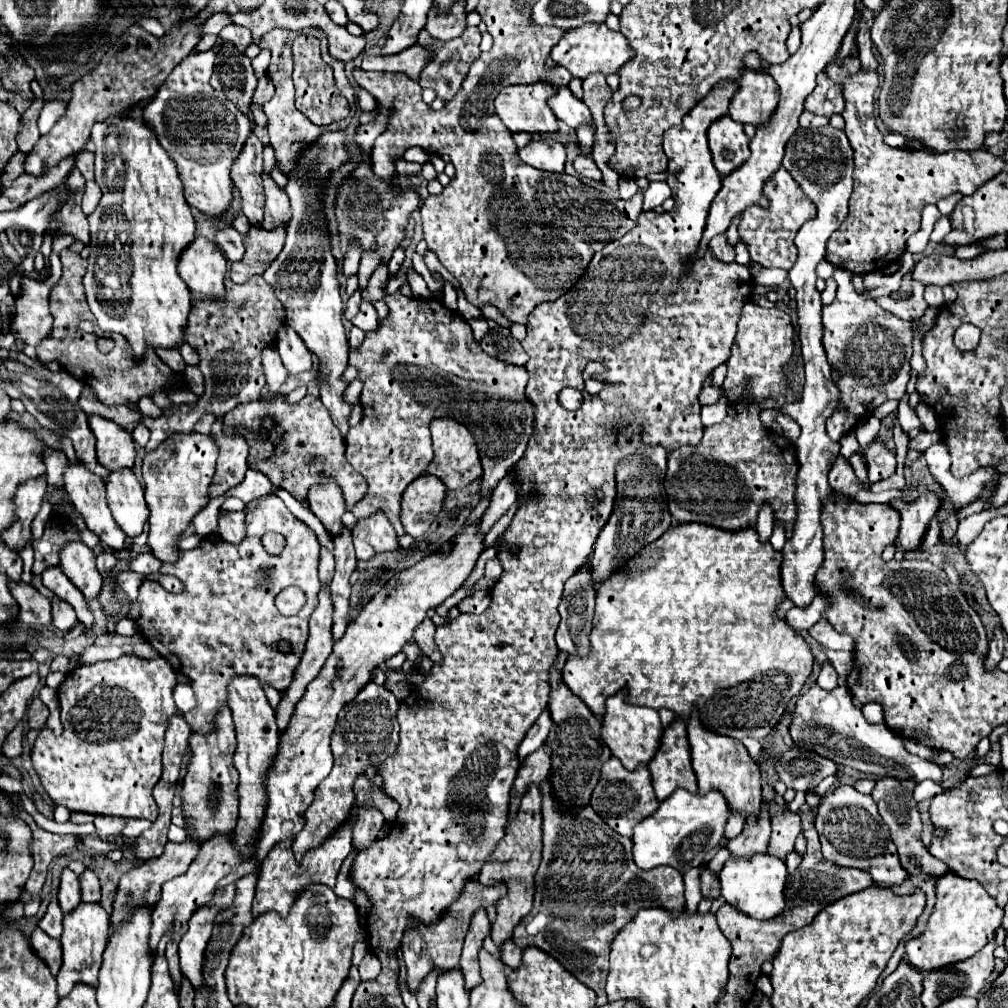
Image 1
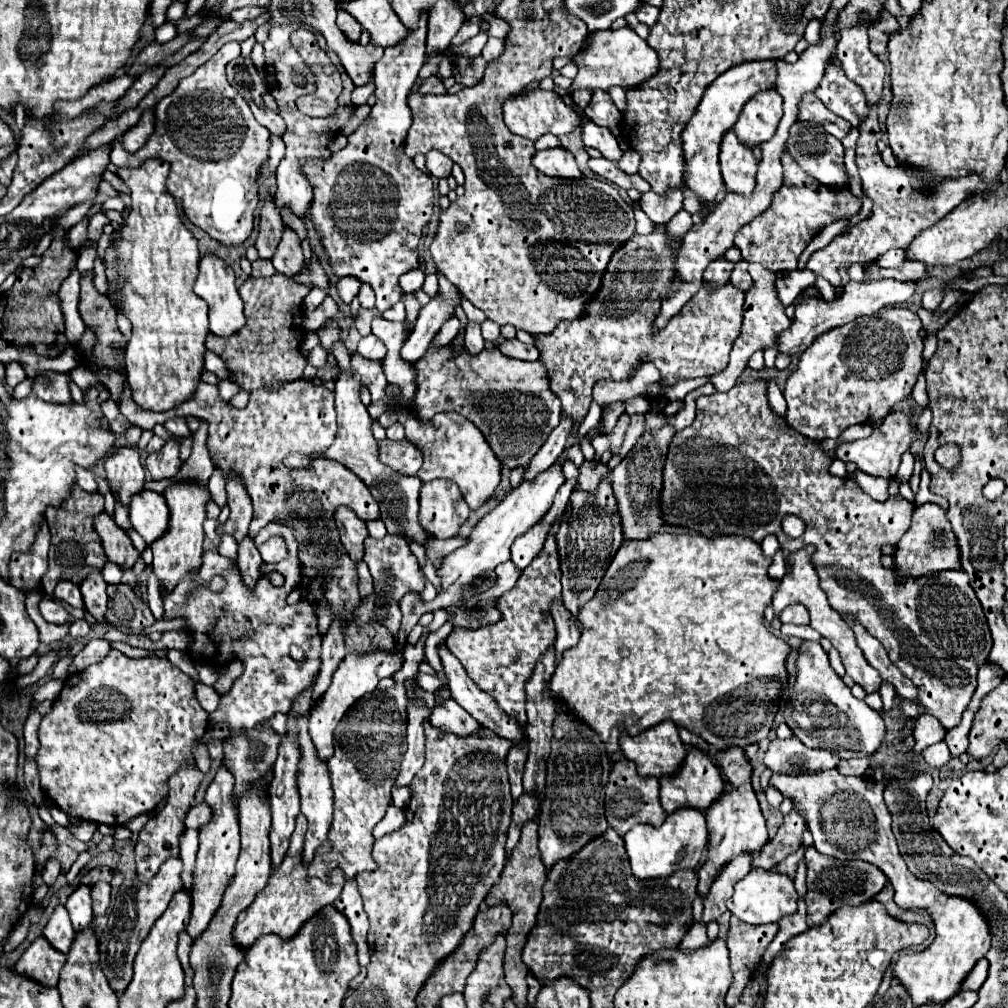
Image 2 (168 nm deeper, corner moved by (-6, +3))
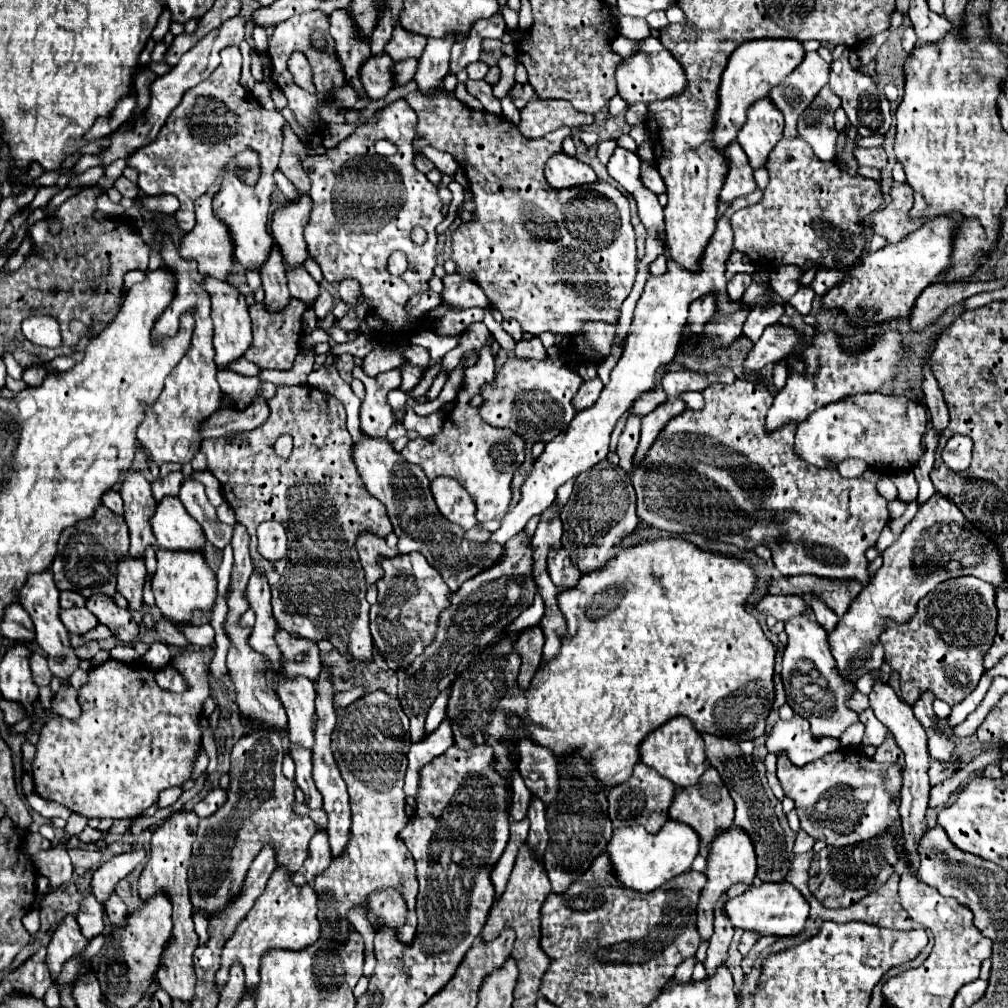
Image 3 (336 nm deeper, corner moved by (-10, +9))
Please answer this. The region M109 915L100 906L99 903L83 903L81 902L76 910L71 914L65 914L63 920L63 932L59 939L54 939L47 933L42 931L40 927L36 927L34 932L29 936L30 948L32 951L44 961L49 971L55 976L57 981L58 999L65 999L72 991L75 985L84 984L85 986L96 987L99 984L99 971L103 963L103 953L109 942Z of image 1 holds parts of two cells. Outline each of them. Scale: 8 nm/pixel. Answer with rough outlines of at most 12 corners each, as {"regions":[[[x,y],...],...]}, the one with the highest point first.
{"regions":[[[81,902],[65,914],[58,999],[96,987],[109,915]],[[36,927],[29,936],[30,948],[52,975],[60,972],[62,947]]]}

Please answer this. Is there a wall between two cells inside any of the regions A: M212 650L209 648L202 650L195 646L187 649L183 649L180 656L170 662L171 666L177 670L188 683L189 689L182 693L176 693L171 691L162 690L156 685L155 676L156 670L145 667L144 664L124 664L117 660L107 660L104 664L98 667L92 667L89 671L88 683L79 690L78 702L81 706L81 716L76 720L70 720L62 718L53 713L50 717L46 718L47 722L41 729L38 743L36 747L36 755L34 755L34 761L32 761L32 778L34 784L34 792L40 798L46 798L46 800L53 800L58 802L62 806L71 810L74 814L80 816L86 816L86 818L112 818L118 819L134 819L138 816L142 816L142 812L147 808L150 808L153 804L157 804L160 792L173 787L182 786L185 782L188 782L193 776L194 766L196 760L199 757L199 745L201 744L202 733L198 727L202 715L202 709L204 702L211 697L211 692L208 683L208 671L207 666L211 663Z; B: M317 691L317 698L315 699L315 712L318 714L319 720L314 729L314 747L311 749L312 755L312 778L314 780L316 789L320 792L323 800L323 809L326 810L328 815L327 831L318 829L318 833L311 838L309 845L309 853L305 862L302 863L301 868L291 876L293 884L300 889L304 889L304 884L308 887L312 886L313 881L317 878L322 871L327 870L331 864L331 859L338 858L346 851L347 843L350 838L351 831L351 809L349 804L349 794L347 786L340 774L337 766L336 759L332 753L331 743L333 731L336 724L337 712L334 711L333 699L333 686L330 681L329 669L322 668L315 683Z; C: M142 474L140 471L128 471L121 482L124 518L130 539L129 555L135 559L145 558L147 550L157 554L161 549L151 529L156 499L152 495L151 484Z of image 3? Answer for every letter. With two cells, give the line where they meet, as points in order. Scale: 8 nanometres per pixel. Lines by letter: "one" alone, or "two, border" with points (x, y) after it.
A: one
B: two, border (327, 831), (329, 852), (332, 858)
C: one

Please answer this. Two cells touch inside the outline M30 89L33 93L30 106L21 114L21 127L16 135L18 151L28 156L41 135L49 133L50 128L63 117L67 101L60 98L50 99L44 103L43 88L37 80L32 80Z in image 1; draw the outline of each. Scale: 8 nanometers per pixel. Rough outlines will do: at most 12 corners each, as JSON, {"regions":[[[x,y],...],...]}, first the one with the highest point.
{"regions":[[[32,80],[30,106],[21,114],[18,151],[28,156],[41,134],[43,88]],[[45,101],[38,119],[40,134],[66,113],[67,101]]]}

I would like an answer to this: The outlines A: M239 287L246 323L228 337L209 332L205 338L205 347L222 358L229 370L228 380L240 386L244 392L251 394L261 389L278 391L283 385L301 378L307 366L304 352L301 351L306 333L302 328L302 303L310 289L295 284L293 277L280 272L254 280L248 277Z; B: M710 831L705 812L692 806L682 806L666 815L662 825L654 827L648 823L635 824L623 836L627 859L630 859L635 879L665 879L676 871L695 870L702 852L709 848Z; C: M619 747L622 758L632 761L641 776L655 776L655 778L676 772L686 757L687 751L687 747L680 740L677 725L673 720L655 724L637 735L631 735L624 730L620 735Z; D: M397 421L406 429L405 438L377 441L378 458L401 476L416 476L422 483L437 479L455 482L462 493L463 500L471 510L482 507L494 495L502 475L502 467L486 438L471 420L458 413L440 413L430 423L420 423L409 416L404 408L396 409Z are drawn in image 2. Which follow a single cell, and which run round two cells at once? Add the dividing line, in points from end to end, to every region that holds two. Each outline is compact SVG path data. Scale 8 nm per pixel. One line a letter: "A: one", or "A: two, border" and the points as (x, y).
A: one
B: one
C: one
D: two, border (406, 437), (417, 445), (422, 455), (422, 463), (417, 474)

